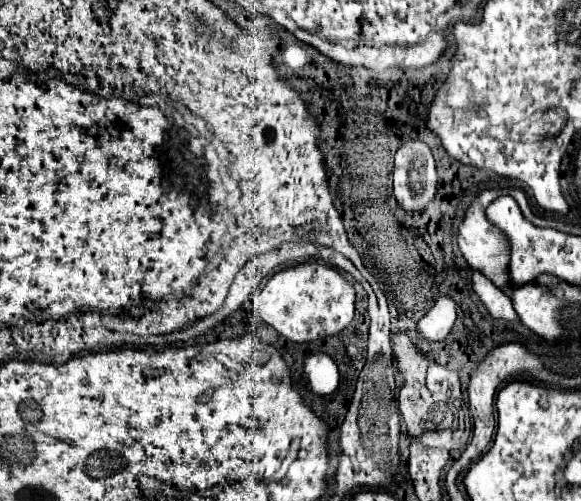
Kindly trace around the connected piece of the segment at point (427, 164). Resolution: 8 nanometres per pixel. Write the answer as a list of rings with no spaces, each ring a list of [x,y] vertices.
[[[404,141],[394,157],[394,197],[406,211],[424,211],[436,193],[436,165],[424,141]]]

